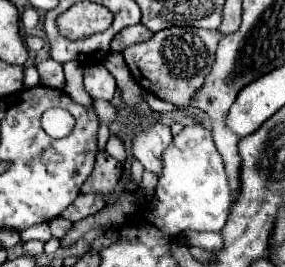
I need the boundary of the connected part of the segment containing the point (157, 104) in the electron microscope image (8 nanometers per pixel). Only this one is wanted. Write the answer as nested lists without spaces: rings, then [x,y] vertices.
[[[146,91],[142,93],[142,97],[144,97],[144,101],[150,105],[150,109],[156,111],[156,113],[164,113],[164,111],[176,111],[176,109],[180,109],[180,107],[172,105],[170,101],[160,99],[160,97],[156,97],[156,95],[152,95],[152,93],[146,93]]]

